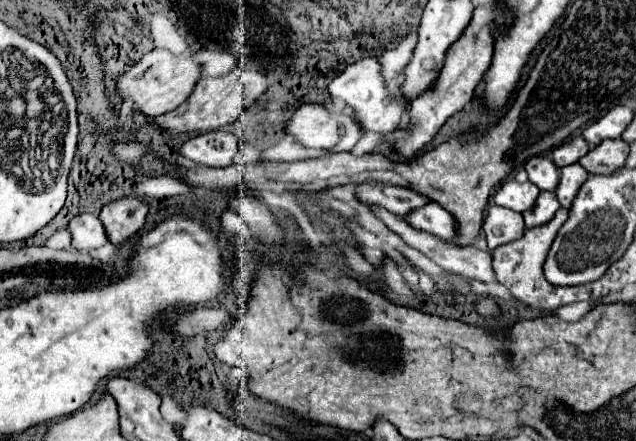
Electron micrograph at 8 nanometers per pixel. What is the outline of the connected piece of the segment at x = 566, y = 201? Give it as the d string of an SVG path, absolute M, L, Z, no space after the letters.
M574 163L574 165L560 169L560 183L556 189L556 197L564 209L570 209L572 199L576 197L578 189L582 187L582 183L586 179L588 179L588 173L580 163Z

